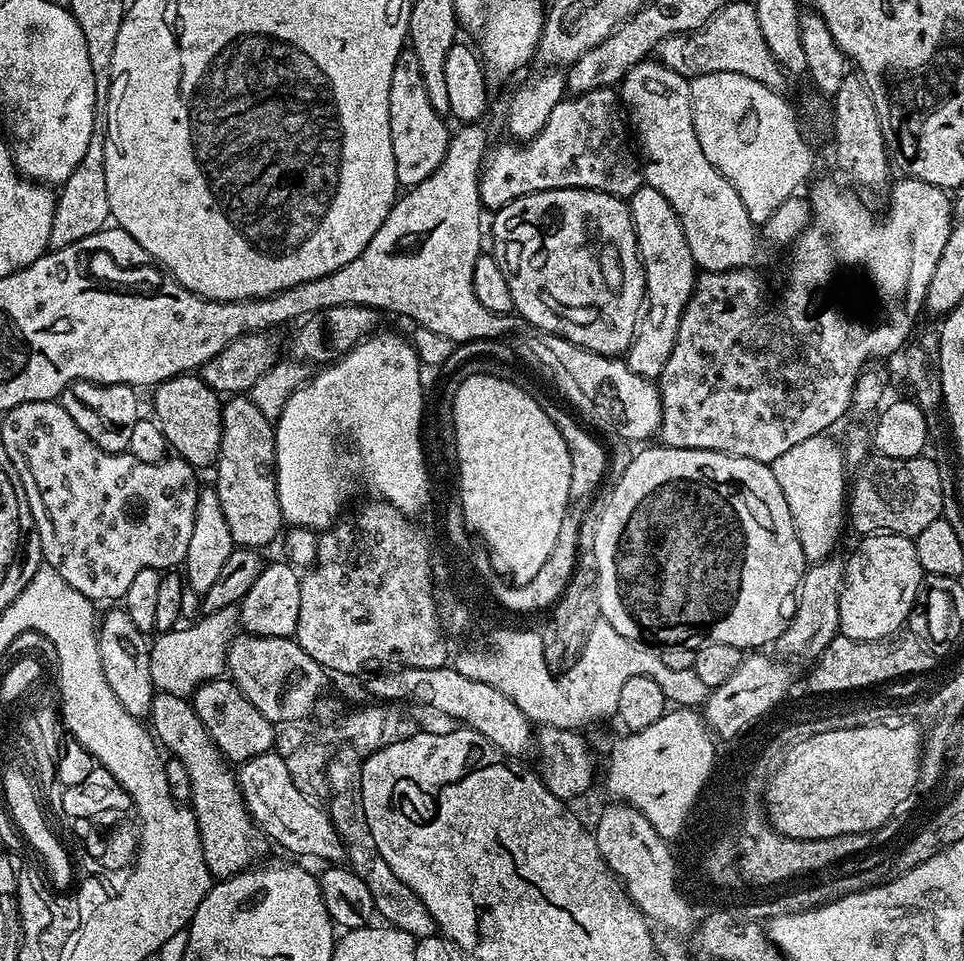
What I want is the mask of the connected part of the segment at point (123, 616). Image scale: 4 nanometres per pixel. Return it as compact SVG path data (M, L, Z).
M112 606L108 613L98 620L98 639L100 641L100 657L102 658L102 674L106 674L106 682L110 682L110 690L114 690L114 698L122 702L126 714L144 718L151 713L152 703L156 697L156 687L150 678L149 637L130 619L130 614L122 606Z

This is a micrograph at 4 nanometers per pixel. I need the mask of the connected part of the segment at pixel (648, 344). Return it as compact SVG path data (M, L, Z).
M641 186L630 197L630 207L636 245L640 259L644 261L646 307L639 317L636 336L626 353L626 363L630 370L634 370L634 374L652 378L657 375L666 358L670 358L670 350L674 350L680 313L688 303L698 269L690 254L690 246L686 246L686 234L682 234L680 220L674 214L670 202L666 202L658 190Z

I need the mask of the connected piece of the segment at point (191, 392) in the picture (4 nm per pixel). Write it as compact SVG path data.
M196 374L175 376L173 380L163 380L154 388L154 419L160 425L162 434L166 434L169 449L197 470L203 470L207 464L208 467L215 465L220 454L222 400L221 397L216 397L216 390Z

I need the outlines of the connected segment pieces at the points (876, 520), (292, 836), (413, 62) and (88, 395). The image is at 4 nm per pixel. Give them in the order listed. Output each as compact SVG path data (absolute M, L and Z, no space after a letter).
M921 454L906 460L884 455L873 455L859 465L860 472L850 484L846 496L846 516L860 534L893 532L896 536L915 538L930 526L930 522L941 519L946 493L940 468Z
M275 750L258 754L239 765L236 782L240 785L240 793L245 806L248 807L248 812L252 815L253 822L260 827L261 832L273 845L284 844L288 840L288 848L294 855L313 856L316 860L328 860L324 862L332 866L339 865L345 859L346 845L344 839L338 834L331 815L325 809L323 812L315 804L315 799L309 798L302 790L298 790L287 769L286 760Z
M411 50L401 52L390 78L390 142L394 146L397 185L412 188L426 182L426 178L442 166L450 139L450 128L444 125L444 121L445 117L430 104L418 58Z
M73 380L60 392L58 402L70 414L70 418L103 452L124 454L128 452L128 443L134 422L142 419L137 389L129 384L95 384L89 380Z

